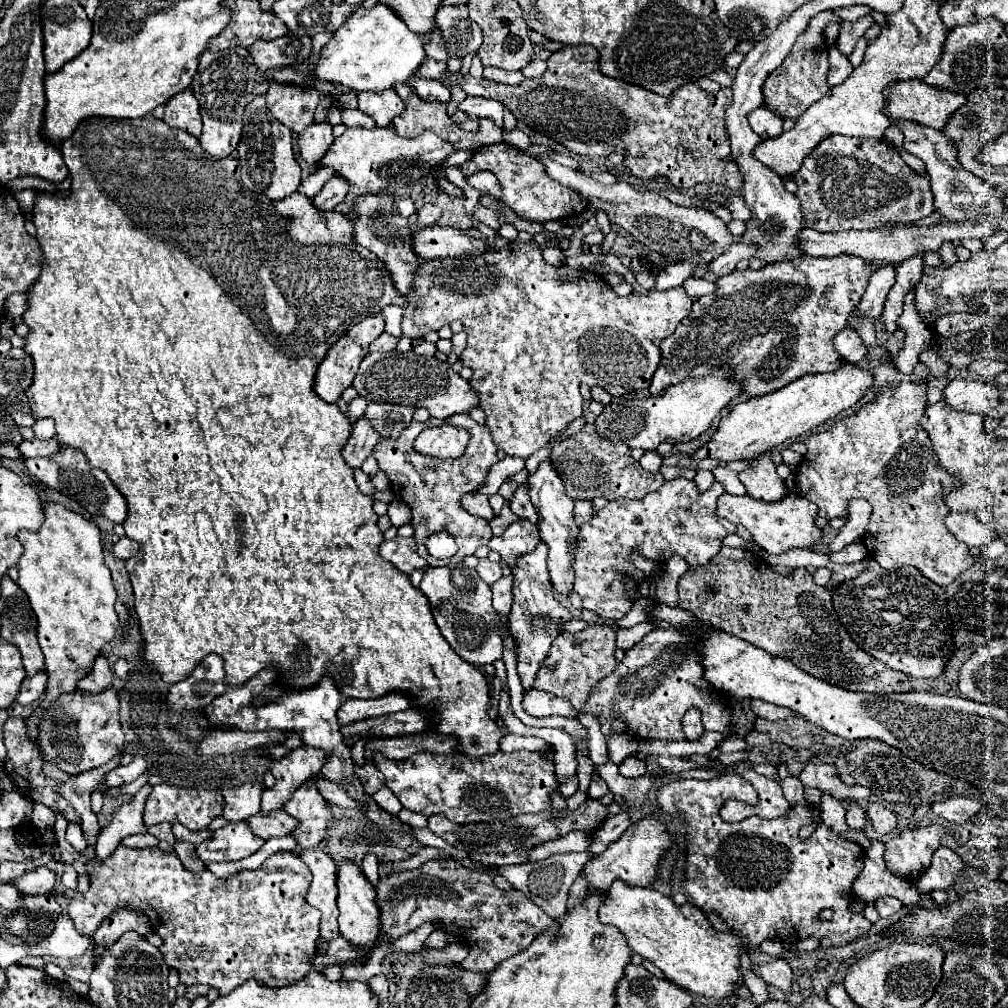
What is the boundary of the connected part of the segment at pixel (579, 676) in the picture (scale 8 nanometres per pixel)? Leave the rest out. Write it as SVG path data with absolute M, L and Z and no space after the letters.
M591 625L579 633L561 633L553 641L549 655L537 673L535 689L565 697L577 711L581 711L591 689L617 667L615 649L615 629L609 625Z

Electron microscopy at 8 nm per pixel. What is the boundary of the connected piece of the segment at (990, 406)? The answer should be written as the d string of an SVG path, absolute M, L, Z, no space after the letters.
M953 379L947 385L943 399L953 409L979 415L991 415L991 411L997 409L997 405L1001 403L999 387L991 381L981 379Z

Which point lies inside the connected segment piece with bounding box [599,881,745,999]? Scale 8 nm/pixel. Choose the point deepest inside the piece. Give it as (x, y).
(679, 940)

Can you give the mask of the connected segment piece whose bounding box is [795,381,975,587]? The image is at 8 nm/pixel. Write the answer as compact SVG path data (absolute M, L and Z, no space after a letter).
M887 383L881 387L879 395L875 395L875 399L863 405L857 413L833 423L833 427L827 431L811 433L803 439L807 445L807 455L797 465L795 477L799 493L815 503L819 507L819 515L827 519L847 517L847 503L855 497L865 499L873 507L871 523L861 539L869 551L869 557L887 571L895 571L901 565L911 565L939 587L947 587L959 577L959 573L969 569L975 559L971 557L969 547L957 541L943 523L949 513L945 495L957 487L959 479L941 467L931 439L919 423L921 415L925 413L925 403L927 383Z

